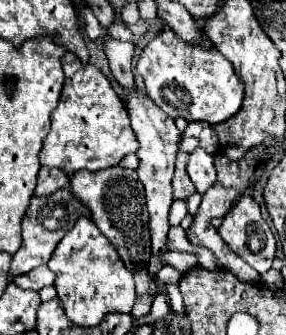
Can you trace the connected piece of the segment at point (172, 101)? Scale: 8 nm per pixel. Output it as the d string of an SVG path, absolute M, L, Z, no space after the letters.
M163 30L143 48L143 54L137 62L137 72L143 78L145 92L149 94L149 98L171 118L185 118L187 122L219 124L235 116L243 102L243 82L241 78L237 78L231 62L217 48L205 50L199 46L191 46L181 38L177 38L171 30Z

